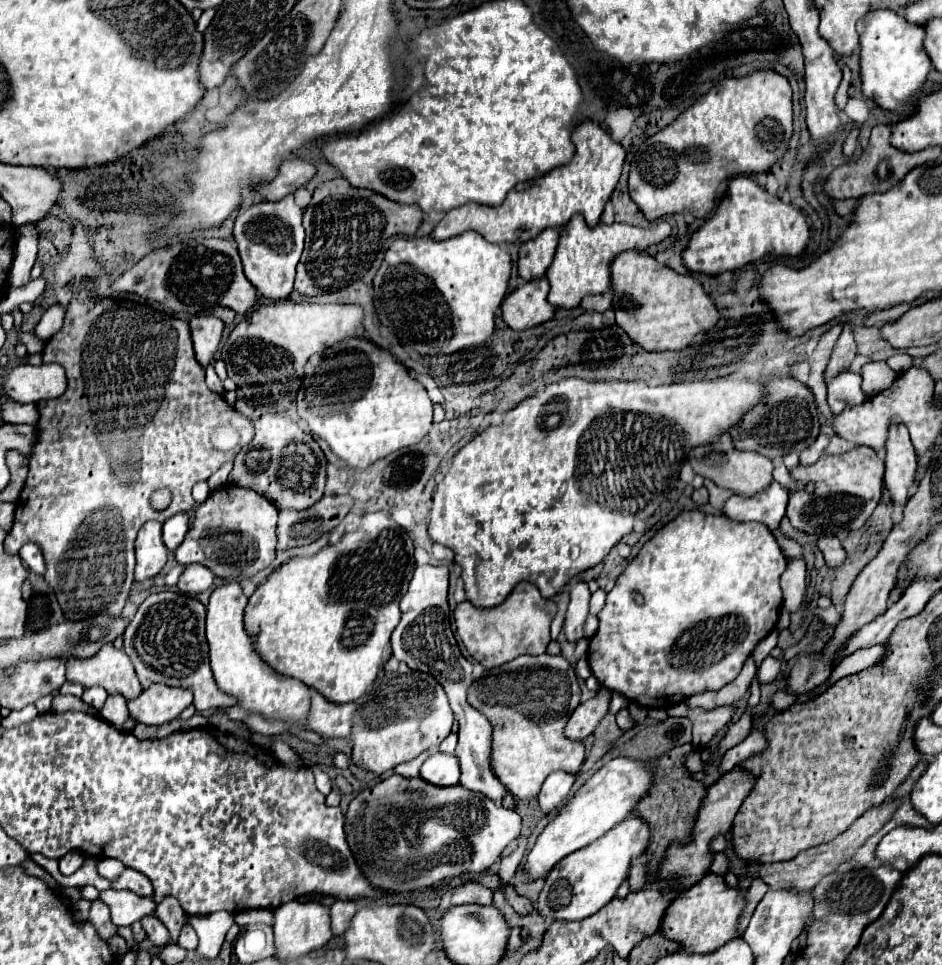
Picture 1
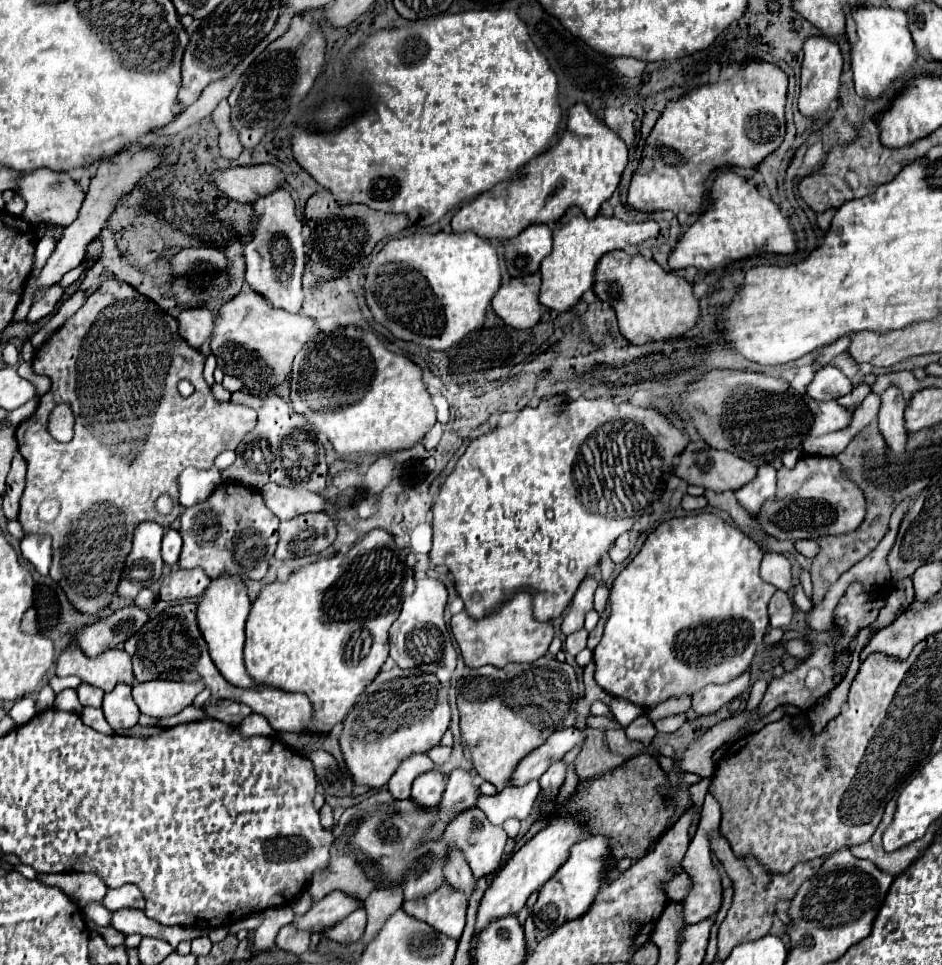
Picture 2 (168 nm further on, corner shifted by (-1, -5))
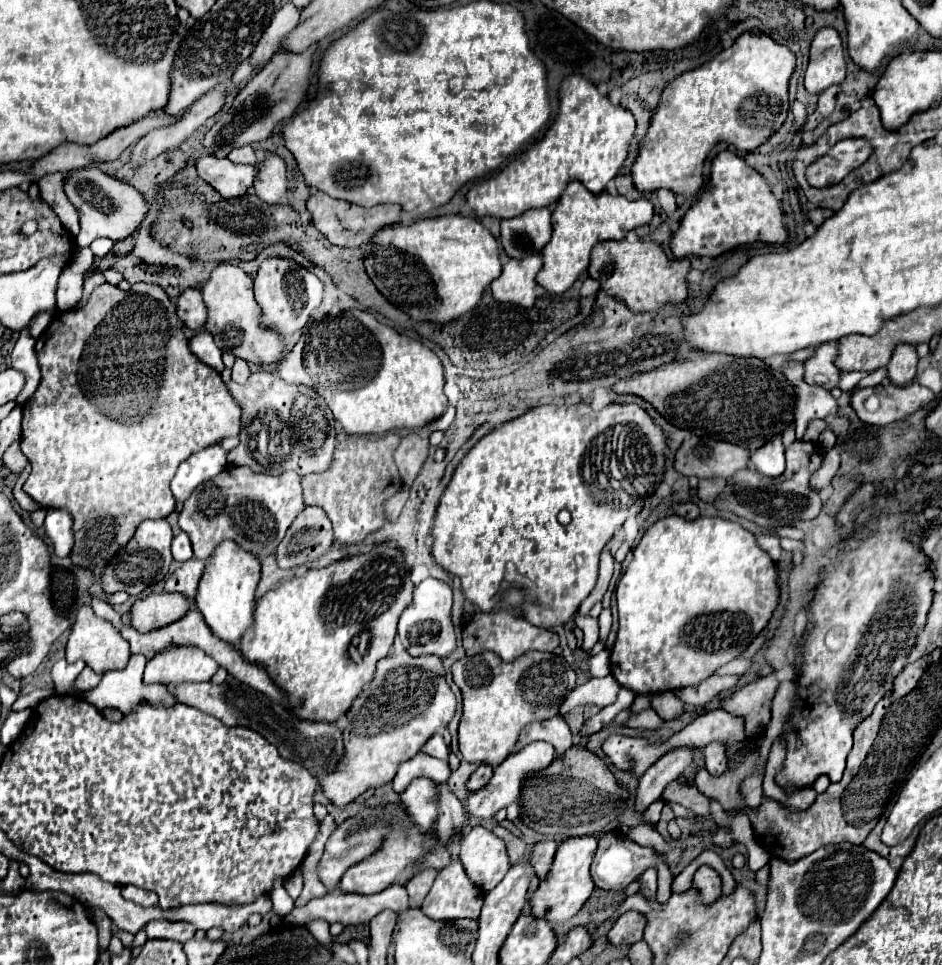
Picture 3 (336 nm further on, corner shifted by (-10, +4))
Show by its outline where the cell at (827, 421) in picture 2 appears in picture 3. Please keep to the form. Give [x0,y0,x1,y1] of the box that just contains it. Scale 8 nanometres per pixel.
[794,380,838,439]

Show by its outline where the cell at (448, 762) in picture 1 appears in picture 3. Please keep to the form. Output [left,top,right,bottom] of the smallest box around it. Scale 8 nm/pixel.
[400,778,438,830]

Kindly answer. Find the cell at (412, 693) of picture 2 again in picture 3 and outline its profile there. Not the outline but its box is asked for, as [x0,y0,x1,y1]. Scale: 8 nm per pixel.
[318,652,456,806]

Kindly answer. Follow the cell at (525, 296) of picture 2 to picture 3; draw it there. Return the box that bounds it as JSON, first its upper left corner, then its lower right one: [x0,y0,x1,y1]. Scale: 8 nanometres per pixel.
[490,256,542,306]

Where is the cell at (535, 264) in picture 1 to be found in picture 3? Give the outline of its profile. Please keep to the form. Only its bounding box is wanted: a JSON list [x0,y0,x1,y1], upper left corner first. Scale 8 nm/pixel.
[502,208,552,260]

